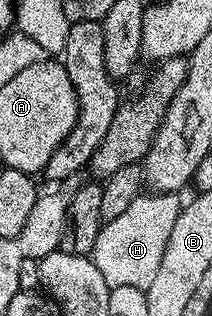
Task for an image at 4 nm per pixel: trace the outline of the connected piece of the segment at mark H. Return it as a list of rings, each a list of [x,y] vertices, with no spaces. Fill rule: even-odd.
[[[142,192],[123,215],[102,224],[91,258],[110,289],[139,287],[146,290],[151,287],[159,271],[159,262],[163,260],[163,251],[167,251],[167,239],[171,239],[175,219],[181,214],[183,201],[179,198],[177,193]]]

